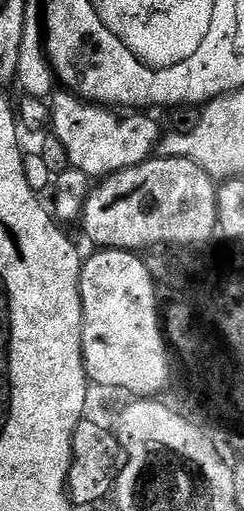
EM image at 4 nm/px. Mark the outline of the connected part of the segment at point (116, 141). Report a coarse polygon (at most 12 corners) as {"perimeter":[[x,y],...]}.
{"perimeter":[[58,92],[49,125],[101,180],[157,151],[158,122]]}

